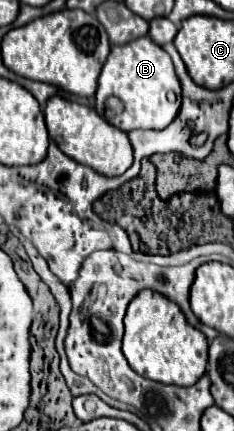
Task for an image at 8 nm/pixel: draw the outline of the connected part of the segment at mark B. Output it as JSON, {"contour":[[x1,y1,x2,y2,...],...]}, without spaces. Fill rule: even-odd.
{"contour":[[149,37,131,41,127,45,111,47,107,63,99,75,99,87,95,93,97,113,121,131,133,129,165,129,177,115,181,105,181,85,173,69,171,57],[115,97,123,103,123,111,107,109,107,101]]}

